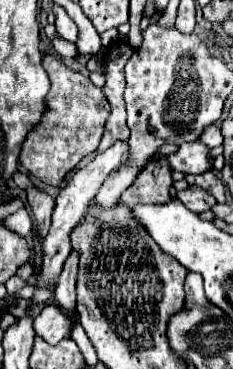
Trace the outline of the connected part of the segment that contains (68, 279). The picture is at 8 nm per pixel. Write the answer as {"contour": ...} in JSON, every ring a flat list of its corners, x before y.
{"contour":[[75,250,71,252,71,256,65,262,63,274,57,280,57,288,55,288,55,302,59,304,59,308,67,310,71,314,71,328,75,326,75,278,77,278,77,264,79,264,79,256,75,254]]}

